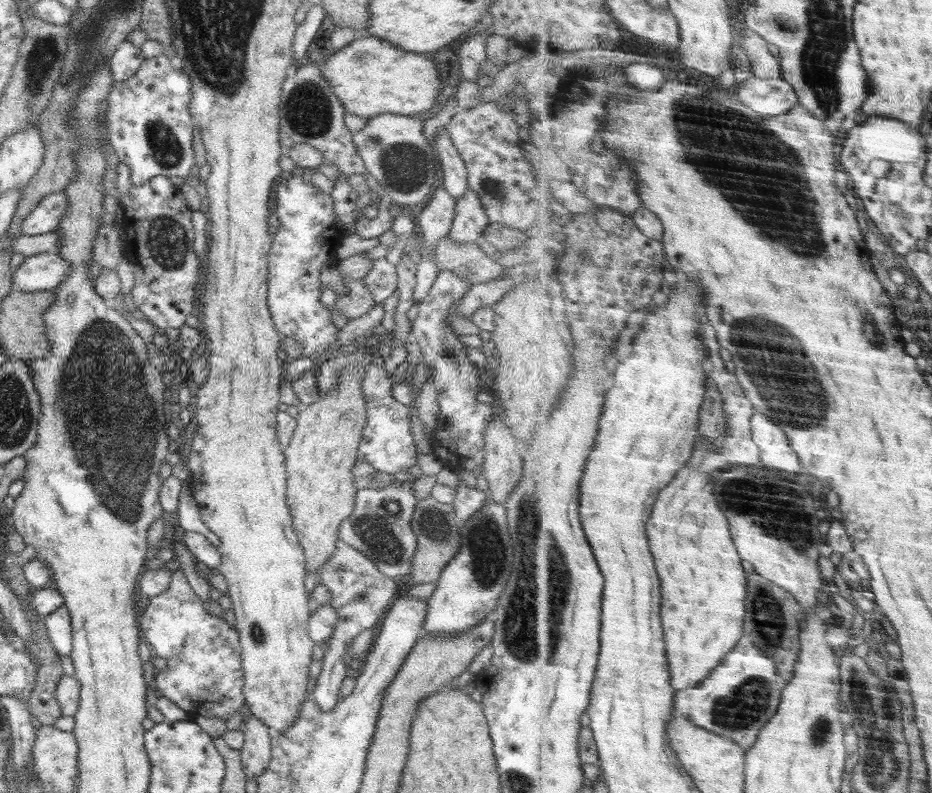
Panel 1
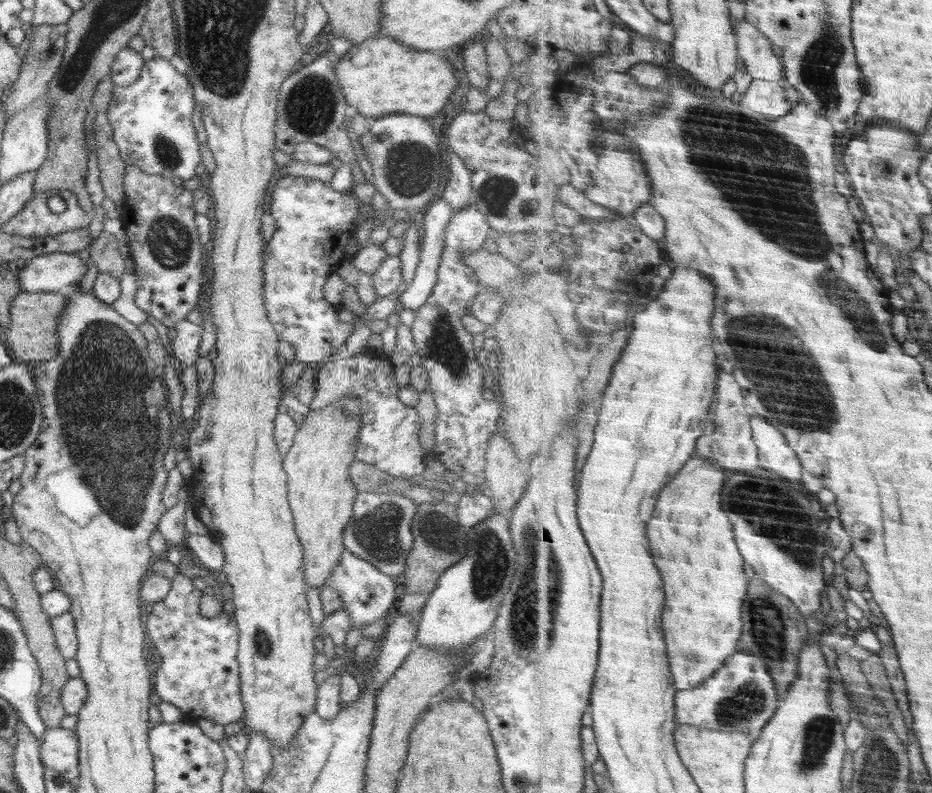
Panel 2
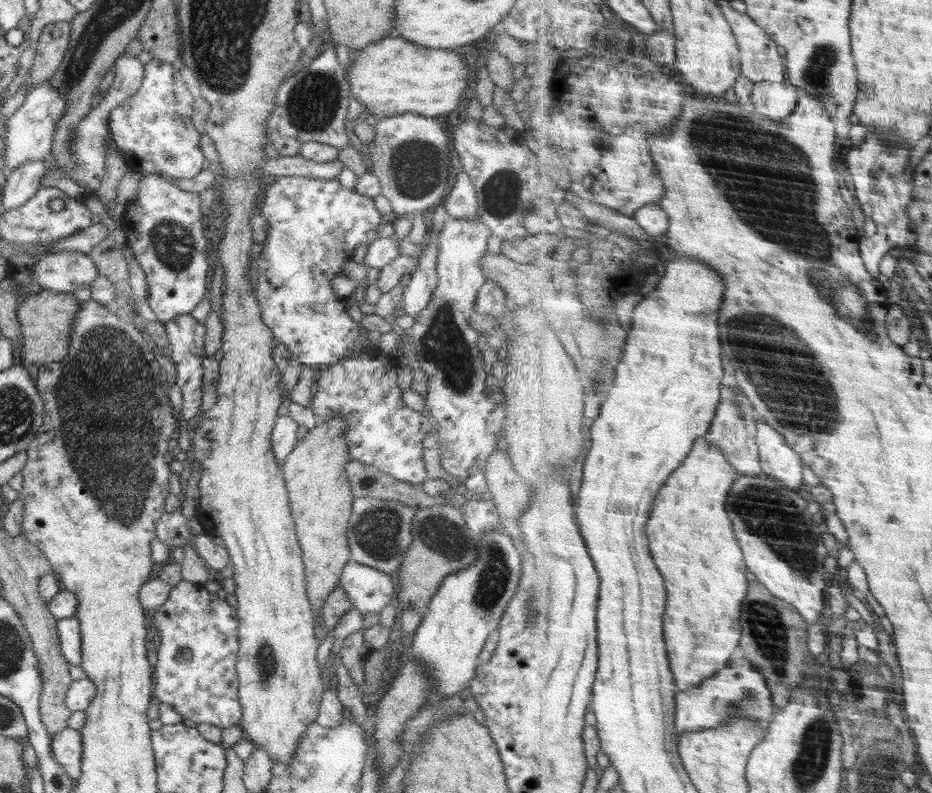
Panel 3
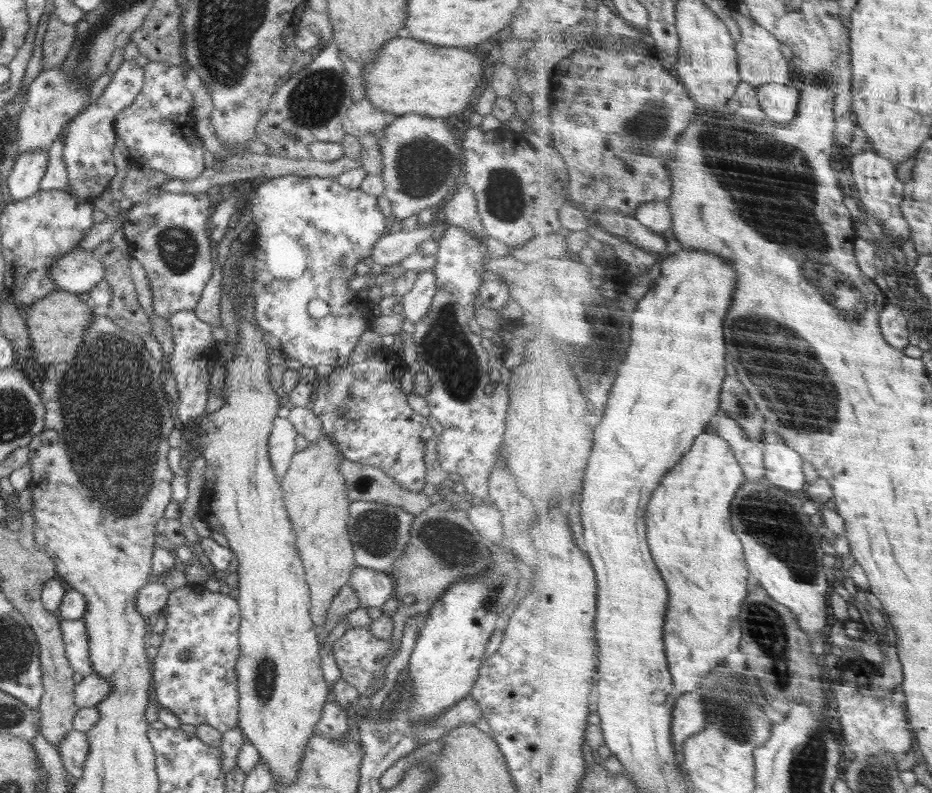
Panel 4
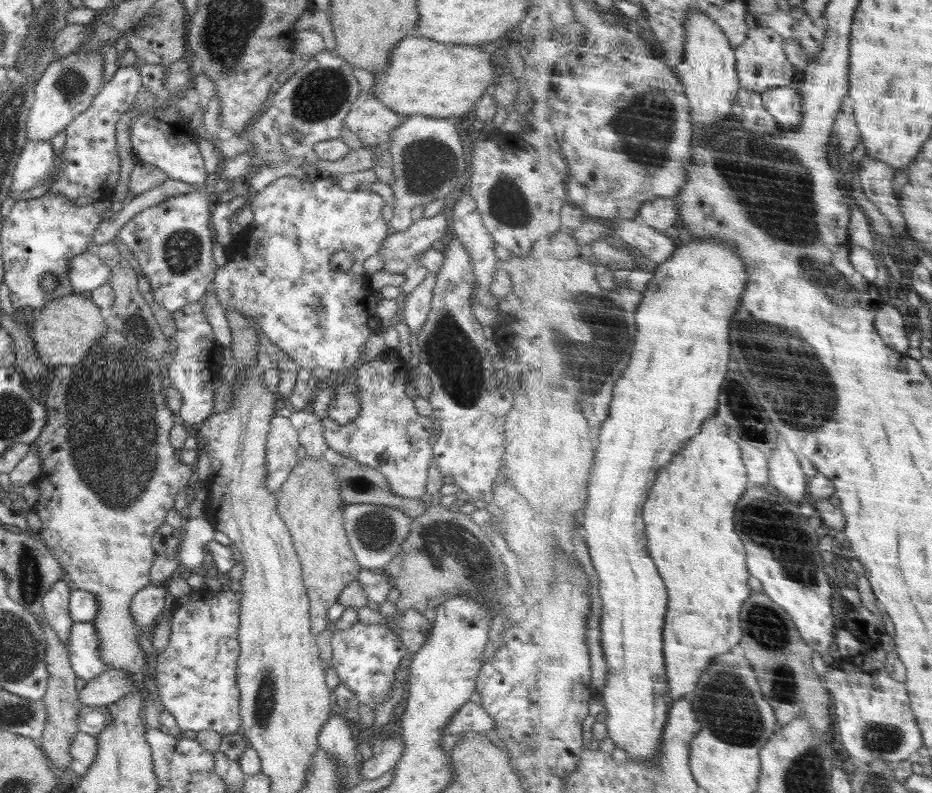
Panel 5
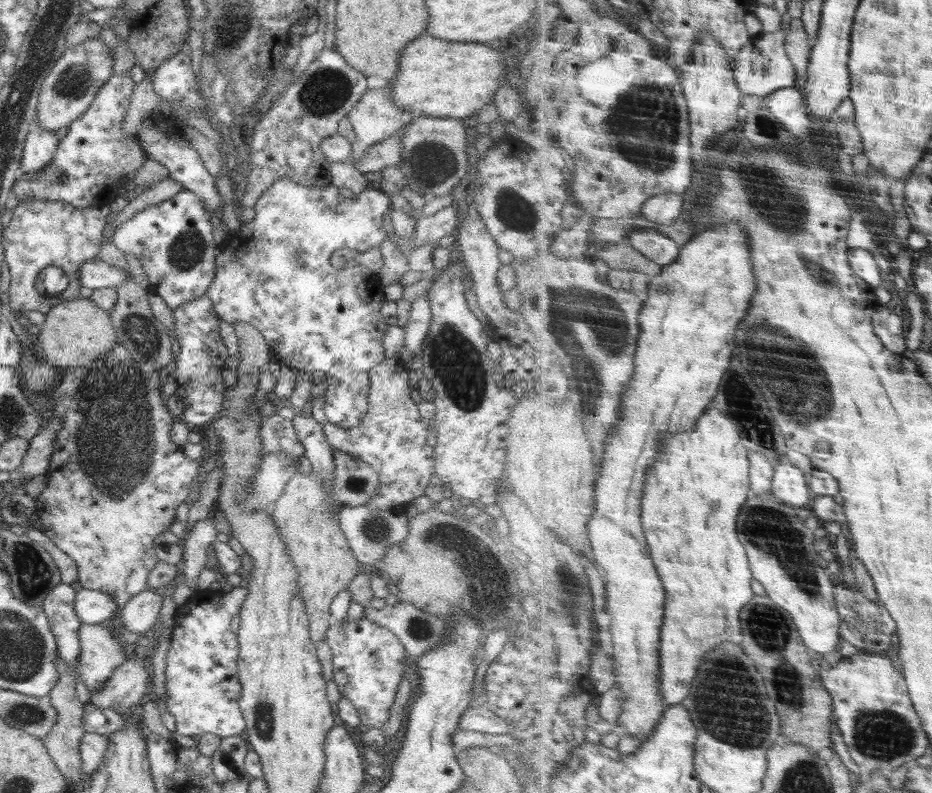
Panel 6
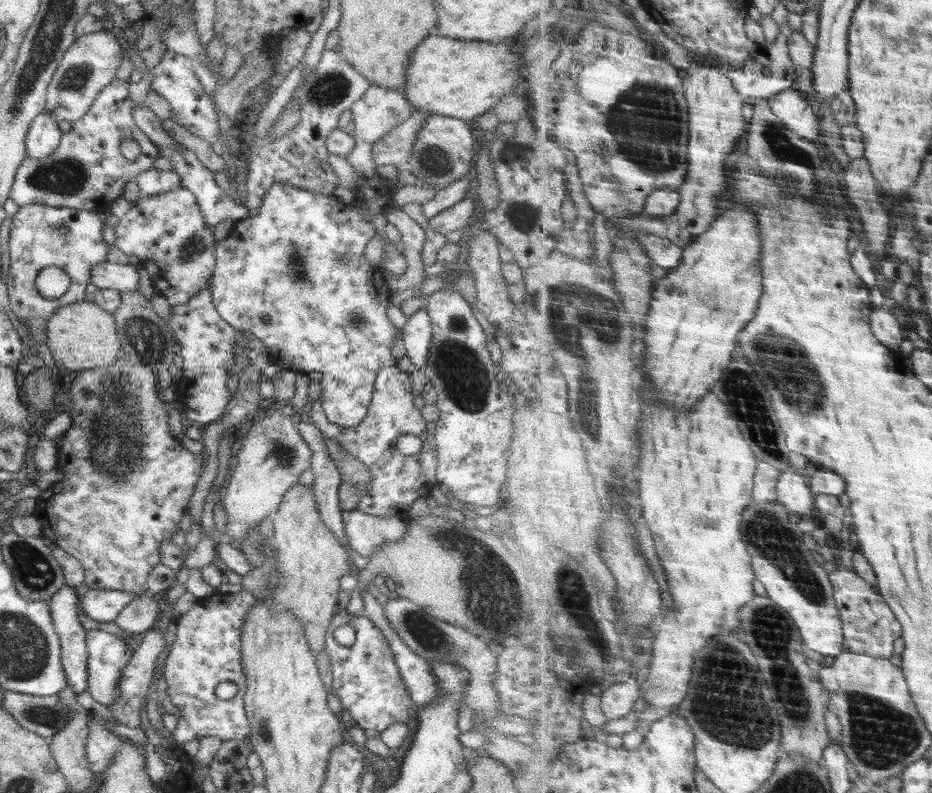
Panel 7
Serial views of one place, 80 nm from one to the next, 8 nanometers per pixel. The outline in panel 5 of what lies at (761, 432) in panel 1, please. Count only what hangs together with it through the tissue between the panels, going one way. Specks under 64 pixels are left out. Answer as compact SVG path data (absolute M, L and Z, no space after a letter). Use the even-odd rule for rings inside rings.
M790 446L778 447L769 457L772 484L796 502L806 502L810 478L802 470L798 453Z

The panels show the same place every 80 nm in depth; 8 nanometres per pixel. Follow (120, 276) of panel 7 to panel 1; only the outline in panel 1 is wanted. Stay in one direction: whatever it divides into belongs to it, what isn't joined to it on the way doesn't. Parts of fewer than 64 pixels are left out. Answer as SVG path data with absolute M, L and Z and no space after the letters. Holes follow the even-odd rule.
M57 251L40 253L31 257L26 257L24 261L16 268L12 274L13 283L16 289L20 291L41 291L55 288L71 273L69 272L69 262L57 255Z

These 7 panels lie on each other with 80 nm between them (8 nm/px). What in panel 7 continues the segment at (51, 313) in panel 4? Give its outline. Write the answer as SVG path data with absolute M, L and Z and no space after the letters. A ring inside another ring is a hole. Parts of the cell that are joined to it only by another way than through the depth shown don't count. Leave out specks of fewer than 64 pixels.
M90 299L56 308L45 327L47 345L56 366L64 367L69 372L108 366L121 357L121 344L113 315Z

